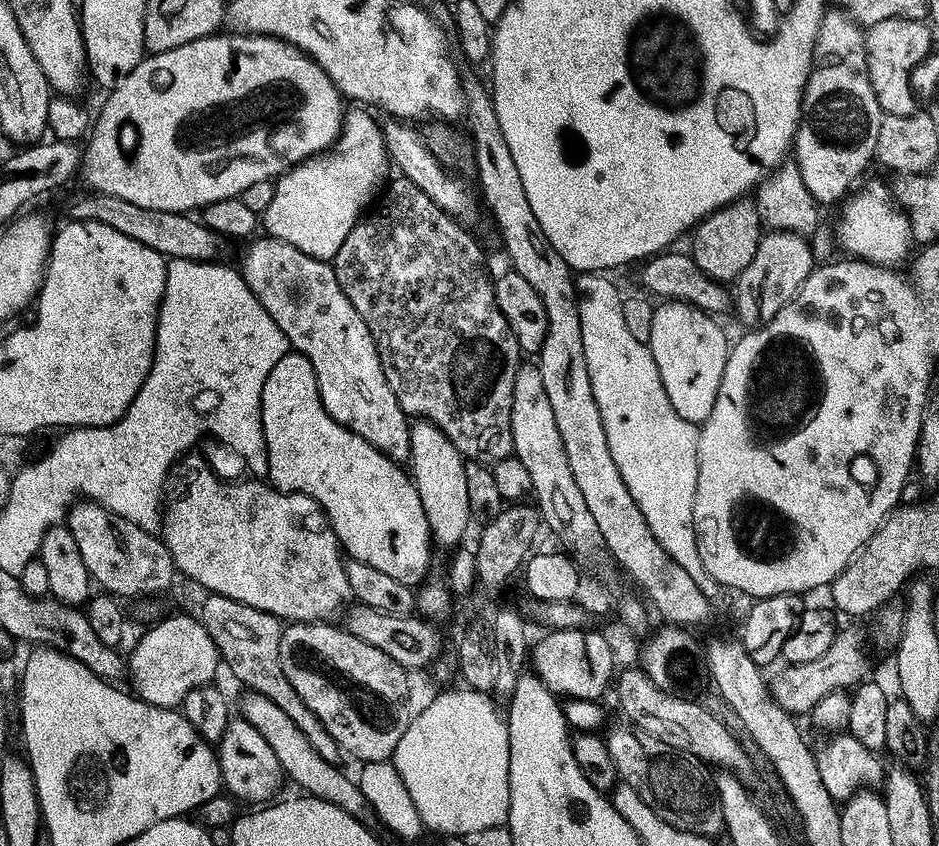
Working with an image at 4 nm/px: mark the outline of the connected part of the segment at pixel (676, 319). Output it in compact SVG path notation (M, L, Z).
M670 300L657 303L654 309L647 345L658 366L666 398L670 398L670 406L674 406L674 410L678 410L679 416L686 418L686 422L699 426L706 418L710 418L710 410L714 410L714 398L718 398L718 386L726 370L730 340L724 337L723 330L716 325L719 323L709 313L695 308L692 304L684 304L681 300Z

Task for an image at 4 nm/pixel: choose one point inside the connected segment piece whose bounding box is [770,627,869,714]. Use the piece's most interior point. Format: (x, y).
(799, 689)

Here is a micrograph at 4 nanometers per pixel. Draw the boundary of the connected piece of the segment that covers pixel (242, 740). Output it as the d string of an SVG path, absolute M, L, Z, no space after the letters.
M242 718L229 719L224 736L218 745L218 759L220 761L220 779L227 795L237 801L245 800L246 803L252 804L248 806L267 805L275 797L272 795L279 790L280 783L285 783L284 771L280 768L274 750L270 750L270 742L266 742L266 738L262 738L262 734L258 734L258 730L254 730L254 726L250 726L250 722L246 722Z

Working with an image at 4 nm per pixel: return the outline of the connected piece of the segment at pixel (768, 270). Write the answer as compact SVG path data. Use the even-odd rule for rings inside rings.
M769 231L761 235L758 250L754 250L754 258L750 258L750 266L746 266L734 282L734 313L745 324L745 329L769 324L774 314L792 301L792 295L800 289L802 282L806 282L814 267L812 248L807 242L803 235L794 232Z

